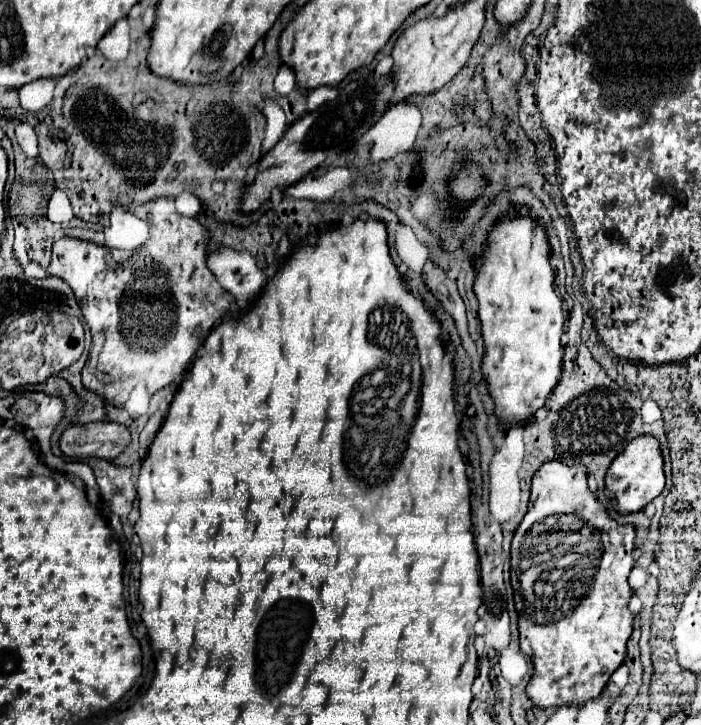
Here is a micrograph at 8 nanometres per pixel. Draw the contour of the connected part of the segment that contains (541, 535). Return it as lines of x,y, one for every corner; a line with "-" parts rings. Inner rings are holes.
545,462
533,476
533,486
531,486
531,500
529,500
529,510
525,518
521,520
519,528
515,530
515,538
511,544
511,586
515,592
515,608
519,612
519,634
521,634
521,652
527,654
533,664
535,664
535,674
527,686
527,696
533,700
535,706
539,708
551,708
551,706
563,706
571,702
589,702
607,684
609,676
615,672
615,668
625,660
627,654
627,642
633,634
633,620
635,614
629,610
629,600
633,596
633,590
629,586
629,572
635,566
633,558
633,548
635,548
635,526
633,524
619,524
615,522
607,508
597,500
597,496
589,490
587,486
587,466
585,464
561,464
561,462

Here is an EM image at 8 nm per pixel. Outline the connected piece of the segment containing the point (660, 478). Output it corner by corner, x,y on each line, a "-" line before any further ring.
643,434
631,440
627,448
611,462
611,468
607,470
605,476
605,488
611,492
611,502
615,502
615,510
619,512
637,512
645,508
655,496
661,494
665,486
665,476
663,476
663,456
661,456
661,446
655,436

